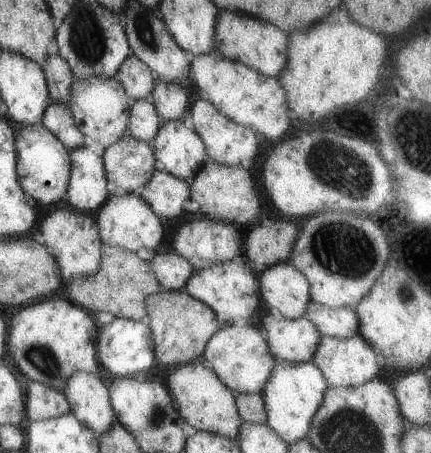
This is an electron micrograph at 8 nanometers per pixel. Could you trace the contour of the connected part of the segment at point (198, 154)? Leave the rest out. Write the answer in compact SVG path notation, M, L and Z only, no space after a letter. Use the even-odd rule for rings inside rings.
M169 120L159 126L151 143L156 166L185 181L191 180L209 159L201 137L187 128L183 120Z

